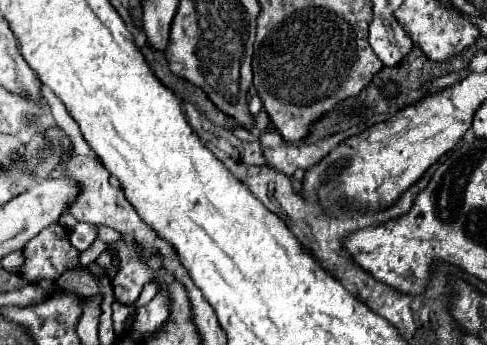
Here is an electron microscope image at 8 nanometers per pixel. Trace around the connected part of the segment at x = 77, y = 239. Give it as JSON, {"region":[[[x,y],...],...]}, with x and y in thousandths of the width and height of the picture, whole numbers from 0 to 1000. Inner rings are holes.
{"region":[[[158,643],[144,684],[146,707],[166,730],[177,725],[199,690],[199,661],[193,646]]]}

